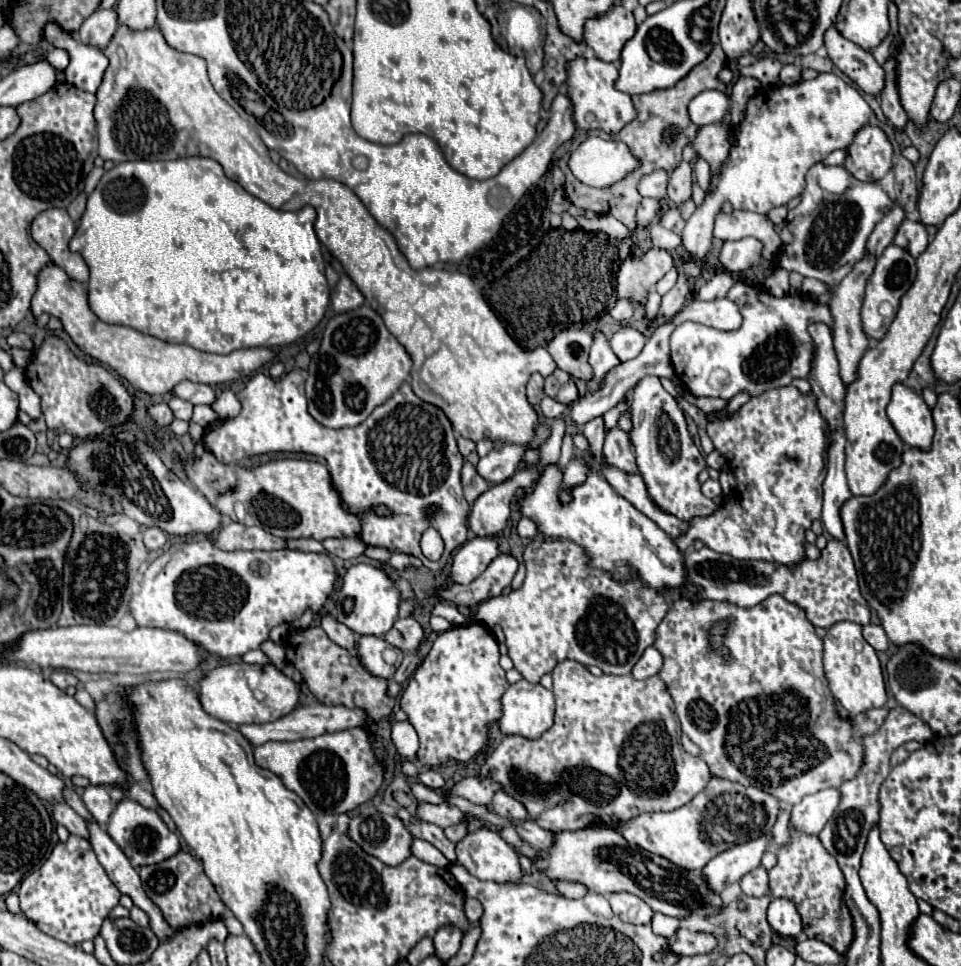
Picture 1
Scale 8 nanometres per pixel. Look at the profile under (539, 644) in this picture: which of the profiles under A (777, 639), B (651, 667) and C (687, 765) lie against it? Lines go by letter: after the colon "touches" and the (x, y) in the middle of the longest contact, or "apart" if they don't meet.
A: touches (661, 621)
B: touches (639, 657)
C: touches (566, 660)

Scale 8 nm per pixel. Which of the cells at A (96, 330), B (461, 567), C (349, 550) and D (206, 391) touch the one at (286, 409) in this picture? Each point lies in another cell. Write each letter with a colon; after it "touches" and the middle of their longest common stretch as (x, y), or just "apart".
A: touches (252, 375)
B: touches (460, 546)
C: touches (362, 540)
D: apart

